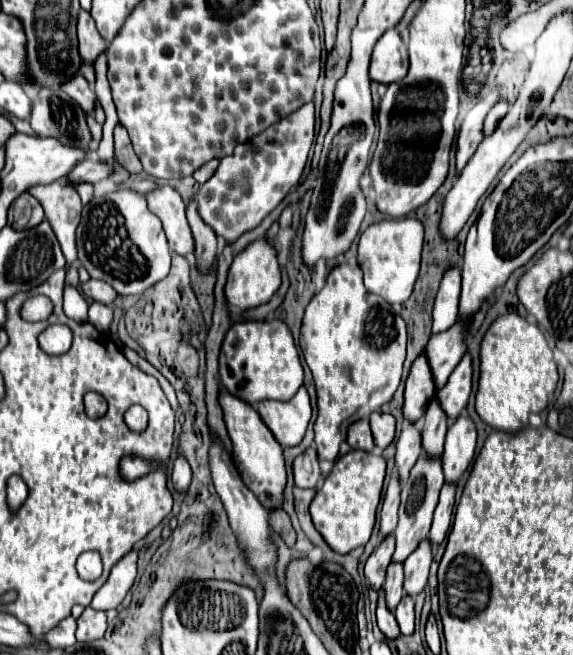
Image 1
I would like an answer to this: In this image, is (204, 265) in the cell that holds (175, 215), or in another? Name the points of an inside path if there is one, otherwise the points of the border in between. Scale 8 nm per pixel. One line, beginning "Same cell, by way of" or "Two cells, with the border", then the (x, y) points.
Two cells, with the border (186, 204), (186, 216), (195, 240), (194, 254)

